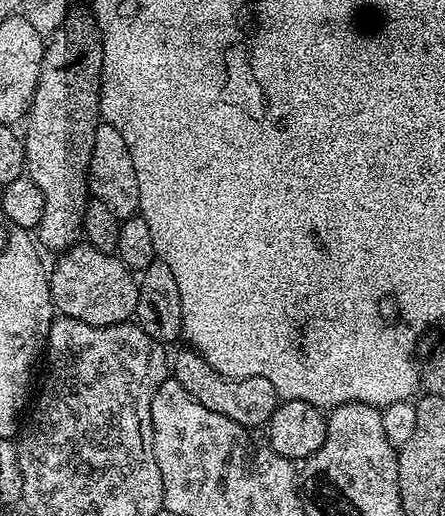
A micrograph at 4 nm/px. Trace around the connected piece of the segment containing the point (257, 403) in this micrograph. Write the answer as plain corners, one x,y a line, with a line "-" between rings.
184,350
178,356
174,355
171,360
171,376
172,379
179,382
179,386
183,386
183,390
187,390
187,394
191,394
191,398
195,398
195,402
199,402
203,406
207,406
207,410
215,410
215,414
223,414
223,418
231,418
231,422
239,422
239,426
250,430
264,429
269,423
271,414
275,414
279,397
275,386
271,386
271,382
267,382
267,378
243,378
242,380
232,380
230,376
219,374
219,370
215,370
215,366
211,366
198,352
192,350

